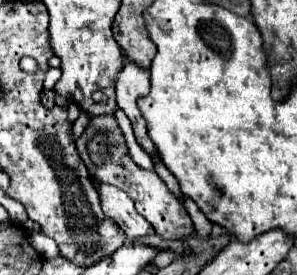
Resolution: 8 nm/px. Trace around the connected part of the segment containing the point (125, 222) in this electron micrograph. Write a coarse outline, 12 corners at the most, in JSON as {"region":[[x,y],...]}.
{"region":[[110,184],[100,186],[104,214],[130,240],[154,234],[132,200]]}

